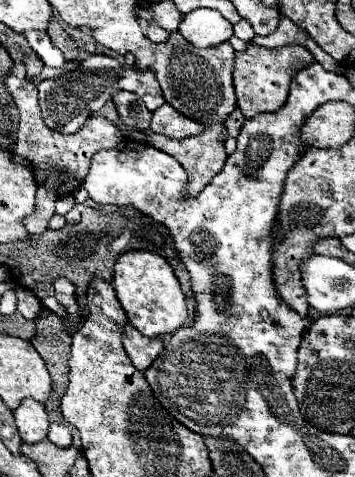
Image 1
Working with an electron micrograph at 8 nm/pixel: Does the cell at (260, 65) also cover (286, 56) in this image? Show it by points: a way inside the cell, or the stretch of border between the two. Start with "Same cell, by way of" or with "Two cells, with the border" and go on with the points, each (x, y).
Same cell, by way of (259, 64)

